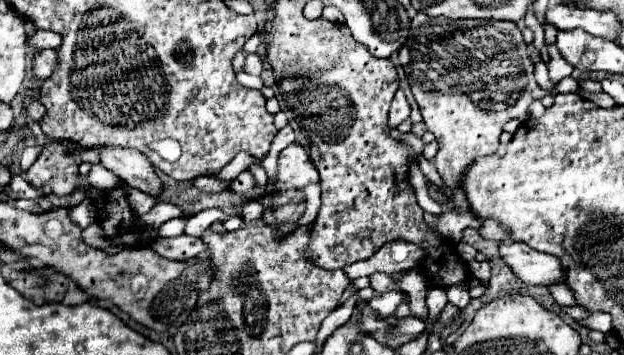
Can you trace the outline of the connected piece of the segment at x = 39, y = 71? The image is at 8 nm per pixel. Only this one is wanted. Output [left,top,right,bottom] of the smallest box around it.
[33,50,57,80]

